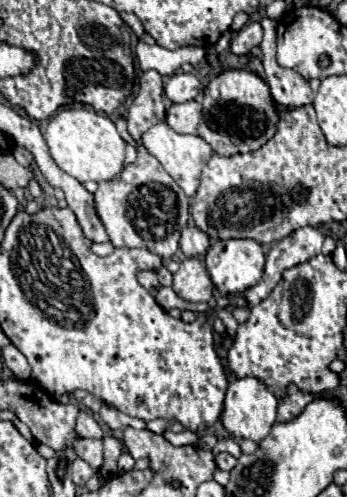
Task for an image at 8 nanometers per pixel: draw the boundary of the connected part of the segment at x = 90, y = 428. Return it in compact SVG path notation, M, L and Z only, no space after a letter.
M80 412L78 420L76 420L76 438L104 438L102 426L98 424L98 420L88 414L88 412Z

